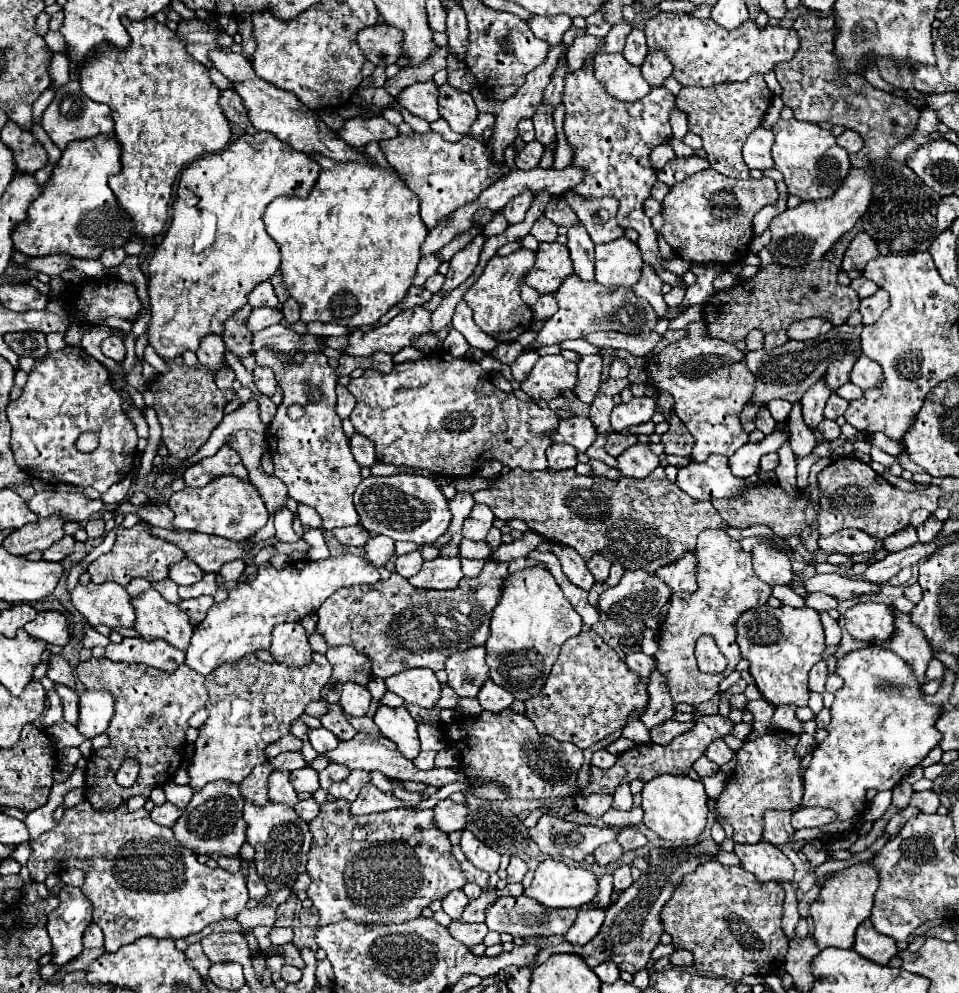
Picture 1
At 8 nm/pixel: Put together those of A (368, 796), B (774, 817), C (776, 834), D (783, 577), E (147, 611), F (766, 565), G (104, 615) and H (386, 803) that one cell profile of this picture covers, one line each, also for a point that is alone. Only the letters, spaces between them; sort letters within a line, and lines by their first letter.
A H
B C
D F
E
G

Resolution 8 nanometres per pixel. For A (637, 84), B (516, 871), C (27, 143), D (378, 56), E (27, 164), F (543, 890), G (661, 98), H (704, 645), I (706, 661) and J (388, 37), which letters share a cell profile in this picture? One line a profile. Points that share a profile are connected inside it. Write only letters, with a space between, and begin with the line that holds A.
A
B
C E
D J
F
G
H I

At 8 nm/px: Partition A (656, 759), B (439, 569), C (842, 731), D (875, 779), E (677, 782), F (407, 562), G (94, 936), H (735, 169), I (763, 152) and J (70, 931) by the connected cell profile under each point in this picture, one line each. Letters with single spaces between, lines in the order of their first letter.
A
B
C D
E
F
G
H
I
J

